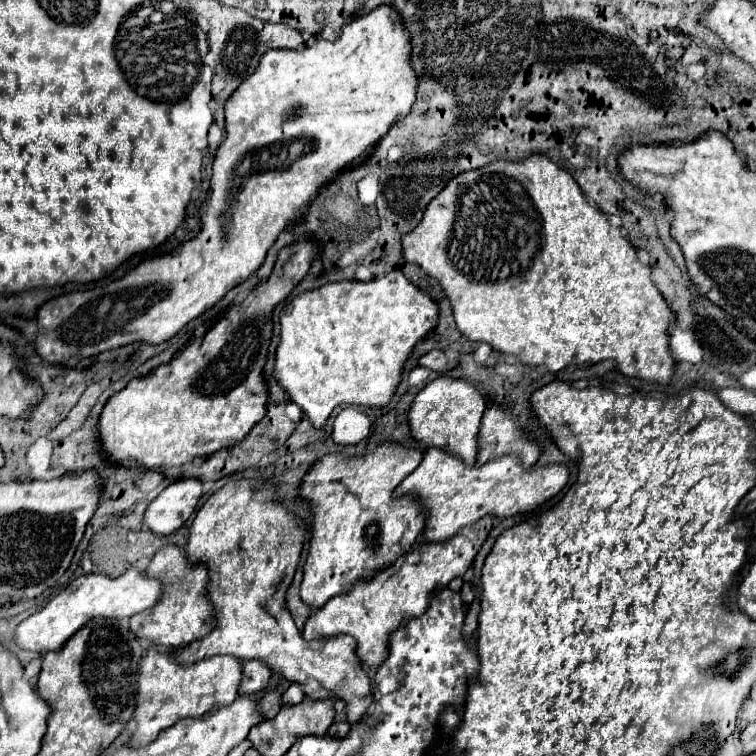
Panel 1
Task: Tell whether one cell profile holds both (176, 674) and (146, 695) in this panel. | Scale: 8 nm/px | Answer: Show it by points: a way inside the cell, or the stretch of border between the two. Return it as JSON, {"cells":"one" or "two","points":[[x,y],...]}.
{"cells":"one","points":[[163,686]]}

